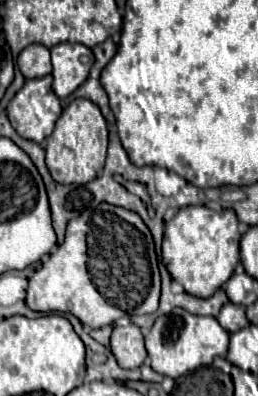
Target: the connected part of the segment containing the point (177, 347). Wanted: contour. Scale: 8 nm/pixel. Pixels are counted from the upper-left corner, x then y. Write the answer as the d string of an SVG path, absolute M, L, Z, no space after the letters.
M175 307L169 315L161 315L153 323L149 335L145 337L145 347L151 359L151 369L159 375L177 379L201 365L213 363L217 355L225 357L229 349L229 333L217 323L215 317L199 317Z

